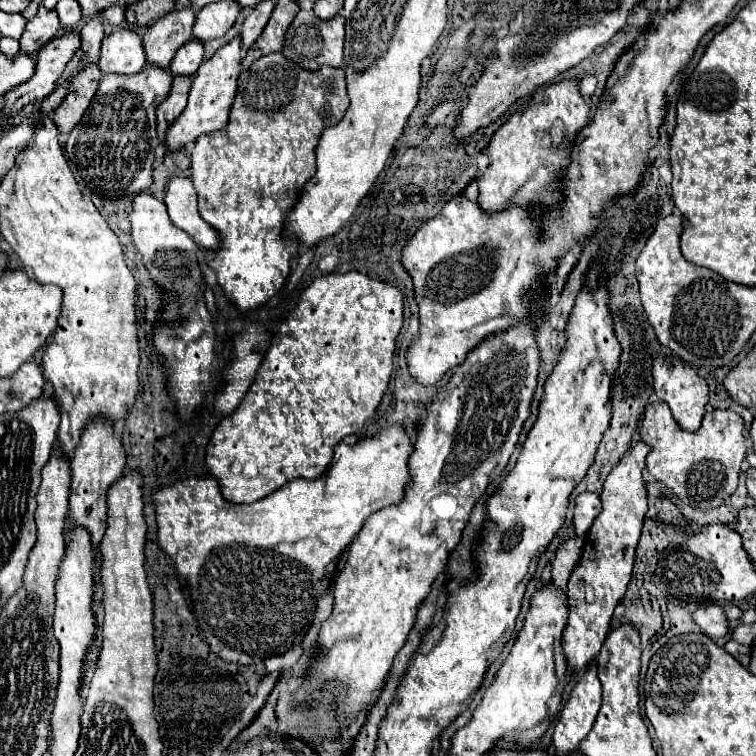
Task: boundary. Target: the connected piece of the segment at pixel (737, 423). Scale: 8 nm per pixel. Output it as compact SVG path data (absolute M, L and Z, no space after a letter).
M659 401L647 405L639 435L651 447L651 453L647 455L647 471L659 483L665 483L685 505L709 511L723 505L723 501L735 493L741 475L741 461L747 451L743 443L743 419L735 411L707 411L701 429L689 433L679 427L671 409Z

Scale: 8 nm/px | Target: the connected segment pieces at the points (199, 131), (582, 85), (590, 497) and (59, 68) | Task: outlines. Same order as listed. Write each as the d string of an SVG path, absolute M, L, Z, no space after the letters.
M235 37L233 41L229 41L225 47L221 47L209 61L203 61L195 81L191 85L189 91L189 103L185 107L185 111L169 125L167 129L167 137L163 141L163 145L167 147L169 153L185 147L187 143L197 141L201 135L209 135L213 131L221 131L227 125L227 117L229 117L229 109L237 91L237 77L239 77L239 65L241 65L241 39Z
M587 75L587 77L583 77L583 79L579 81L579 91L581 91L581 95L583 95L585 99L593 95L595 87L597 87L597 79L595 79L593 75Z
M579 493L575 499L575 515L573 515L573 525L577 537L585 537L589 527L593 525L595 517L601 513L601 499L597 493Z
M67 31L61 37L55 37L47 45L39 49L37 55L37 69L35 75L19 85L17 89L11 89L5 95L5 115L15 117L27 103L43 101L57 85L57 79L61 77L65 65L75 55L75 51L81 45L81 35L77 31Z

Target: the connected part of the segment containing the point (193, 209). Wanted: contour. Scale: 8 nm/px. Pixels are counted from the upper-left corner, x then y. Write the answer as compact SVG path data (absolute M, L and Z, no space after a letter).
M173 177L167 187L165 187L165 199L163 203L167 205L167 213L171 217L171 221L183 229L185 233L189 233L189 237L205 247L205 249L217 249L219 245L219 237L213 231L213 227L209 227L199 211L197 211L197 191L191 183L191 179L187 177Z

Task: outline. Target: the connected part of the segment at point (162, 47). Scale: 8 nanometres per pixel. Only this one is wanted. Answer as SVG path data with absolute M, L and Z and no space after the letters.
M189 7L189 9L173 9L157 23L149 25L143 35L147 63L169 67L177 49L193 39L191 33L193 21L195 21L195 9Z

